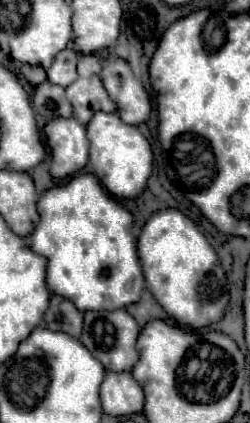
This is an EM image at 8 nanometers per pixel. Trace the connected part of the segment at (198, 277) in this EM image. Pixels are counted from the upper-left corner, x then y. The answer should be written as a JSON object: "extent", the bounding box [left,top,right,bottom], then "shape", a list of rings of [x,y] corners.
{"extent":[137,209,229,329],"shape":[[[167,209],[151,215],[137,239],[137,249],[147,287],[169,317],[181,325],[197,329],[223,317],[229,303],[225,271],[205,235],[199,233],[195,223],[179,209]]]}

